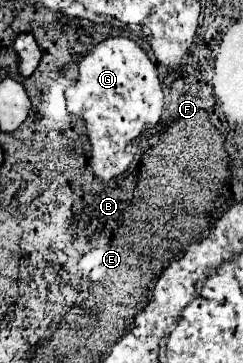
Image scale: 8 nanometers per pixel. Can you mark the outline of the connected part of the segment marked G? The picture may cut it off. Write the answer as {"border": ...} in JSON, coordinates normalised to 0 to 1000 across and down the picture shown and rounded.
{"border":[[[444,102],[395,118],[321,168],[321,223],[272,245],[272,295],[346,328],[370,383],[370,460],[420,504],[510,477],[543,449],[568,377],[650,339],[667,251],[642,179],[519,102]]]}

